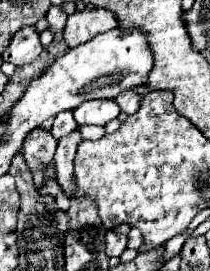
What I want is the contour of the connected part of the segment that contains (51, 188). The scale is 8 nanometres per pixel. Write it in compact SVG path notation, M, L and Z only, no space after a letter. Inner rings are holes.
M55 175L53 177L49 177L49 179L45 179L45 183L41 185L41 189L39 189L39 193L41 195L51 195L51 197L55 197L57 193L61 193L63 189L59 187L59 183L57 183L57 179L55 179Z

